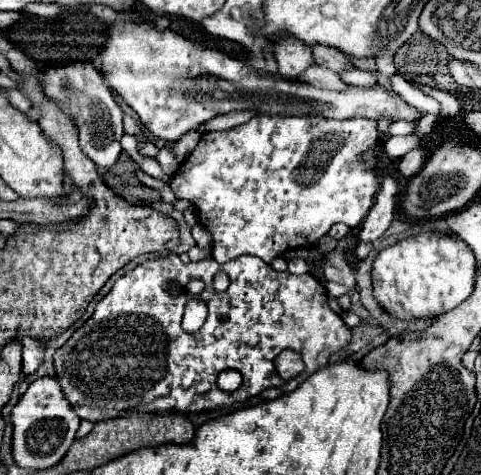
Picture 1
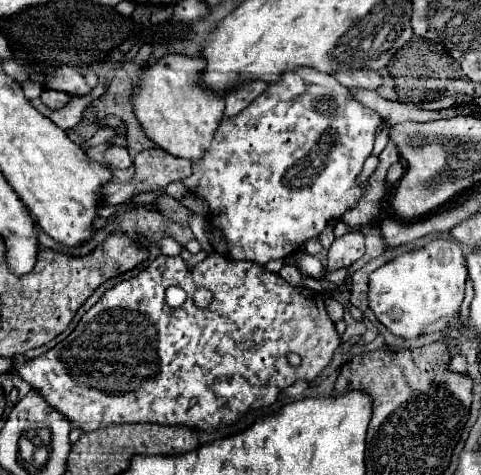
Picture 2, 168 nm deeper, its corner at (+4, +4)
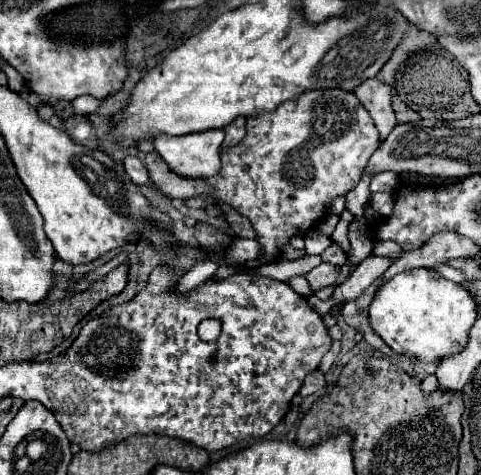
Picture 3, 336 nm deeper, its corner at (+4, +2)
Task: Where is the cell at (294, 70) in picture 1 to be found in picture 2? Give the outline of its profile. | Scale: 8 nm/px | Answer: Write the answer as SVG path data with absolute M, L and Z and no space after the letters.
M297 67L293 71L285 71L281 75L281 79L273 85L269 85L249 107L245 107L237 117L223 117L217 131L215 131L215 137L209 145L209 149L203 153L201 159L197 161L191 161L193 165L193 173L185 179L181 179L183 187L195 195L199 195L207 205L209 205L209 213L215 215L215 217L207 217L209 223L221 231L225 243L227 243L227 257L233 259L233 261L253 261L253 263L259 263L259 265L265 265L267 261L273 261L273 259L285 259L289 257L291 253L295 253L299 247L303 247L305 241L313 239L313 237L319 237L319 233L325 229L325 225L333 219L333 217L341 217L345 211L349 209L355 209L361 201L361 197L365 195L365 185L359 185L357 183L357 177L361 175L363 171L363 163L365 159L371 155L373 151L373 141L375 141L375 129L379 125L379 115L357 103L349 89L343 87L339 81L335 81L331 75L327 73L319 73L317 69L311 69L311 67Z

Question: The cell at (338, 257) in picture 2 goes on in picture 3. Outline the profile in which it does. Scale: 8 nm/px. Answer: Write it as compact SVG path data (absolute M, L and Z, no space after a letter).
M321 263L321 265L317 265L315 269L311 269L305 275L305 279L309 281L309 287L311 287L313 293L319 291L319 289L323 289L323 287L335 285L337 277L339 277L339 269L333 267L333 265L329 265L329 263Z

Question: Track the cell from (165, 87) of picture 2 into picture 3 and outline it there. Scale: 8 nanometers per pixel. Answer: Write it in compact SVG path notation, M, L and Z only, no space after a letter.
M203 131L183 137L159 135L155 139L155 151L173 173L187 179L209 179L221 169L221 143L223 131Z

